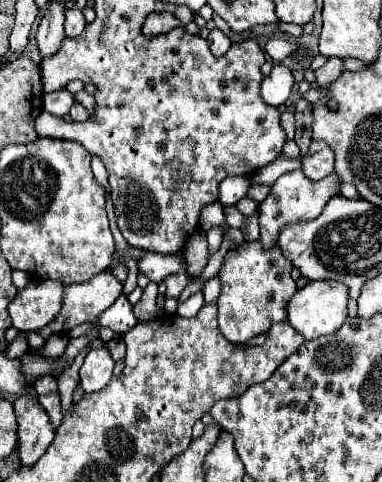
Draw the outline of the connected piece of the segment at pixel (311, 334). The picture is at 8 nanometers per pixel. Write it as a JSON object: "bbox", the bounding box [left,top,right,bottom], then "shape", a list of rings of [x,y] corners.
{"bbox":[287,280,347,340],"shape":[[[309,280],[305,288],[299,288],[289,300],[287,306],[287,322],[305,338],[315,340],[323,334],[333,334],[341,328],[343,320],[347,318],[347,288],[337,280]]]}

